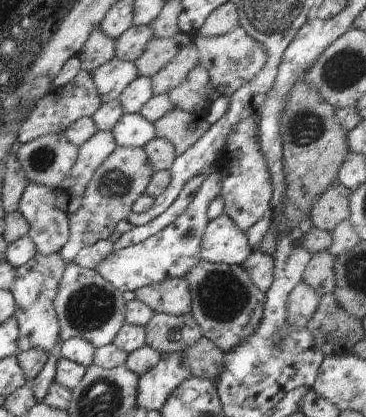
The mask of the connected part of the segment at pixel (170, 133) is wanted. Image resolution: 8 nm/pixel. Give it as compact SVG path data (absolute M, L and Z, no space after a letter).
M173 108L154 122L156 136L167 139L174 146L176 156L182 155L208 130L210 124L197 113Z

